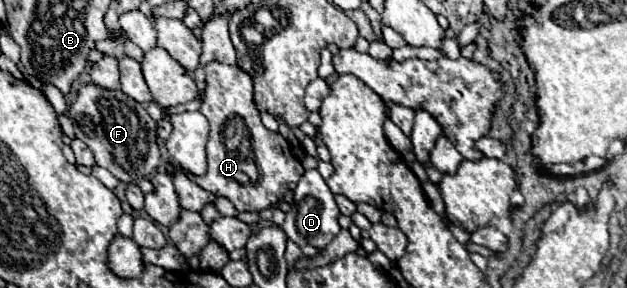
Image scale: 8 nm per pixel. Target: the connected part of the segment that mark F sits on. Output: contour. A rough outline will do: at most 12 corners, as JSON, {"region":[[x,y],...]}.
{"region":[[84,85],[68,109],[96,165],[122,183],[158,167],[156,121]]}

